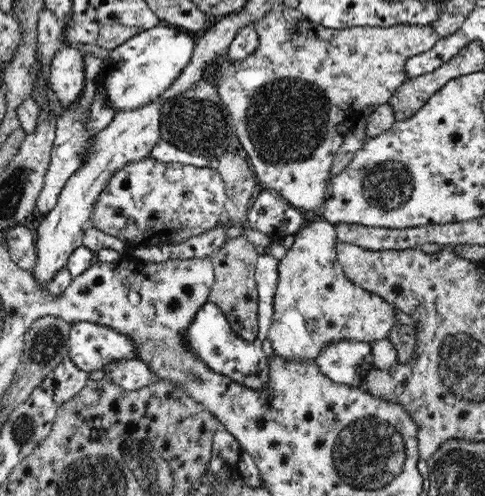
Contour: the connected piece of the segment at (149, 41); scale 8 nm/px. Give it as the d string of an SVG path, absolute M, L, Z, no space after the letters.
M163 24L139 31L123 45L109 50L103 58L99 73L98 90L102 103L114 109L116 113L123 113L123 111L135 111L161 99L161 95L175 84L191 64L196 47L192 39L187 31Z

